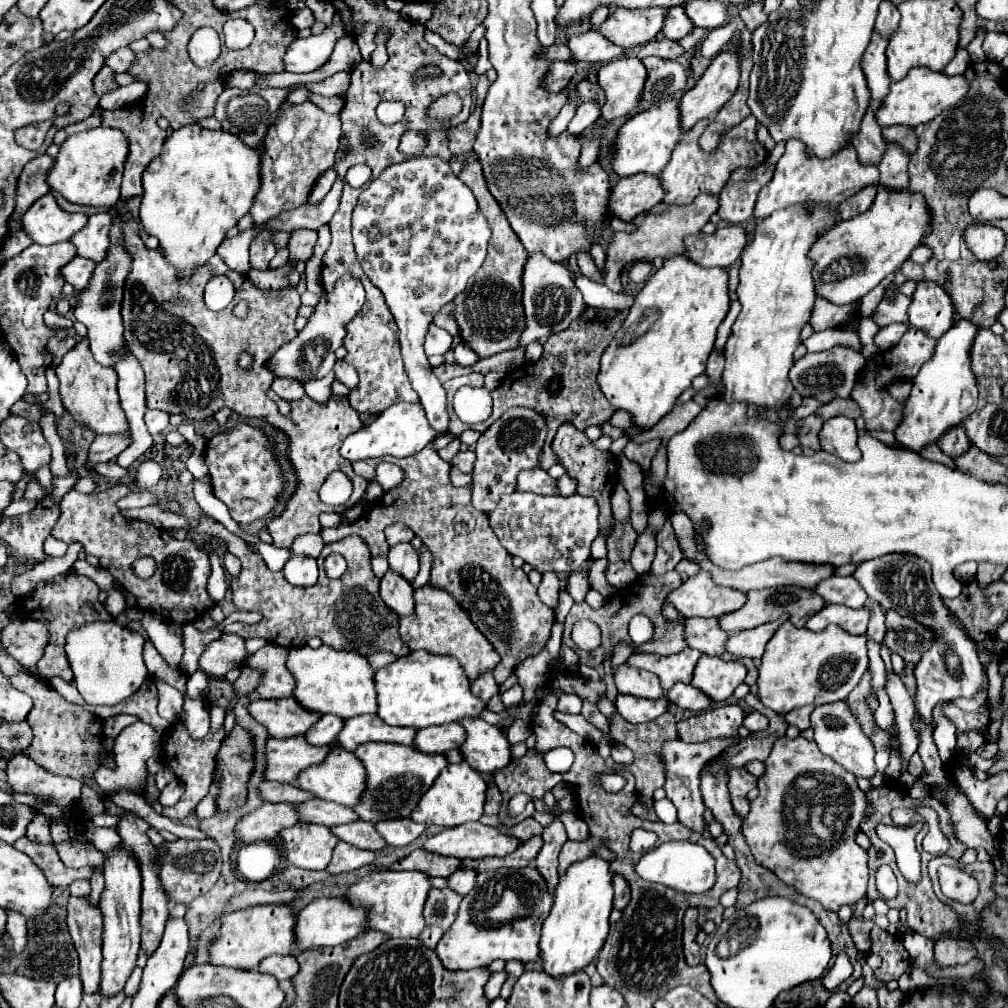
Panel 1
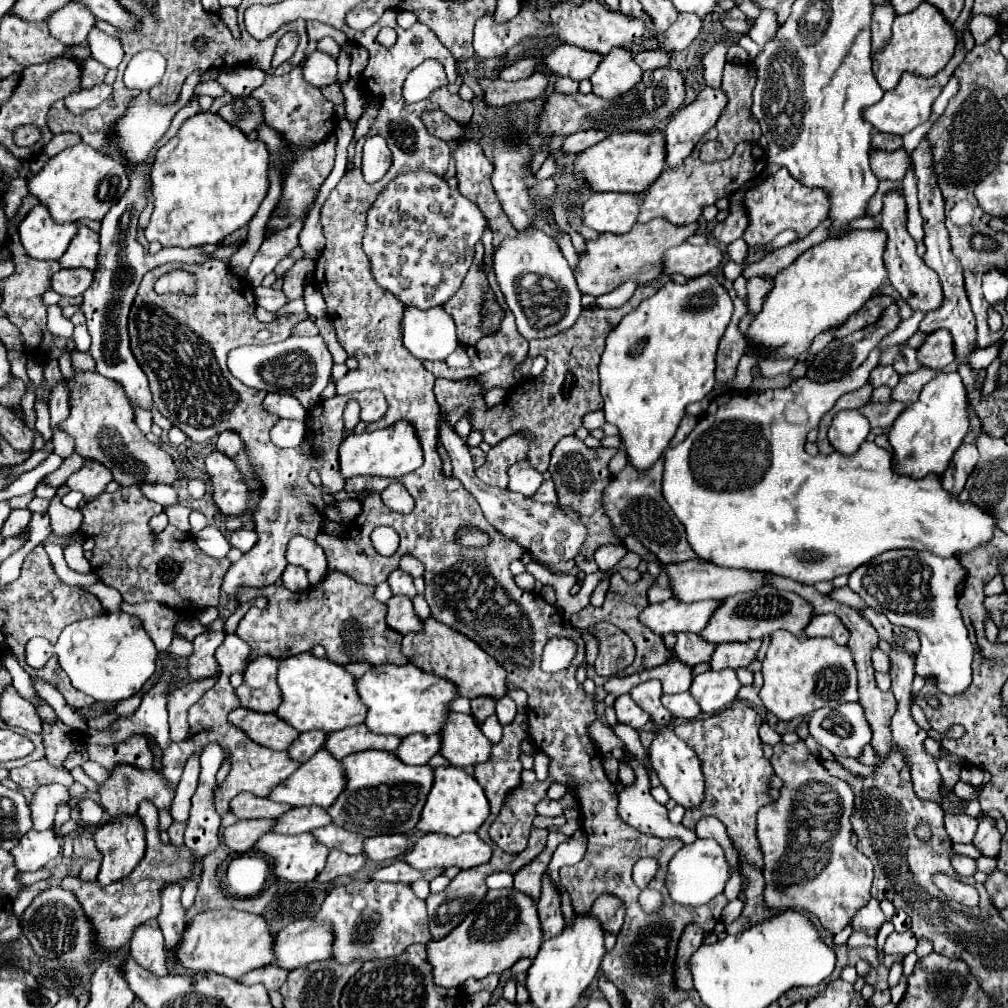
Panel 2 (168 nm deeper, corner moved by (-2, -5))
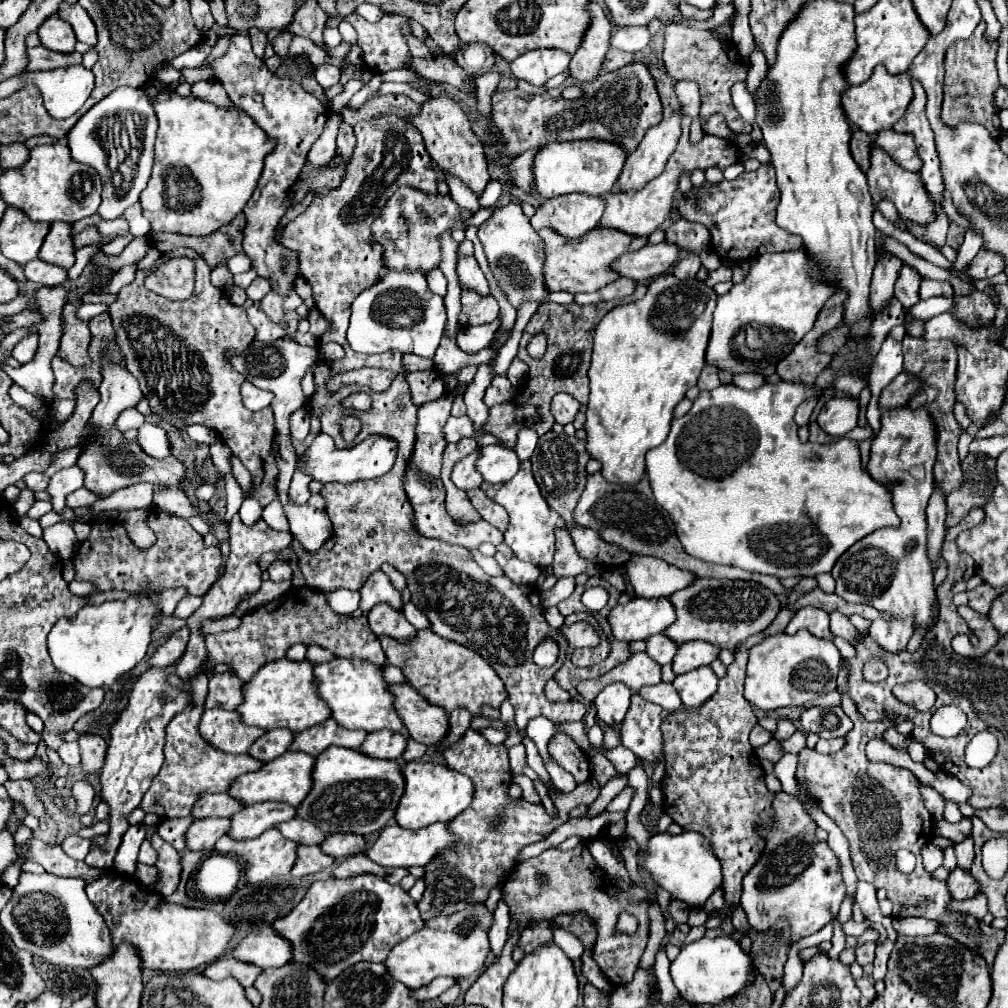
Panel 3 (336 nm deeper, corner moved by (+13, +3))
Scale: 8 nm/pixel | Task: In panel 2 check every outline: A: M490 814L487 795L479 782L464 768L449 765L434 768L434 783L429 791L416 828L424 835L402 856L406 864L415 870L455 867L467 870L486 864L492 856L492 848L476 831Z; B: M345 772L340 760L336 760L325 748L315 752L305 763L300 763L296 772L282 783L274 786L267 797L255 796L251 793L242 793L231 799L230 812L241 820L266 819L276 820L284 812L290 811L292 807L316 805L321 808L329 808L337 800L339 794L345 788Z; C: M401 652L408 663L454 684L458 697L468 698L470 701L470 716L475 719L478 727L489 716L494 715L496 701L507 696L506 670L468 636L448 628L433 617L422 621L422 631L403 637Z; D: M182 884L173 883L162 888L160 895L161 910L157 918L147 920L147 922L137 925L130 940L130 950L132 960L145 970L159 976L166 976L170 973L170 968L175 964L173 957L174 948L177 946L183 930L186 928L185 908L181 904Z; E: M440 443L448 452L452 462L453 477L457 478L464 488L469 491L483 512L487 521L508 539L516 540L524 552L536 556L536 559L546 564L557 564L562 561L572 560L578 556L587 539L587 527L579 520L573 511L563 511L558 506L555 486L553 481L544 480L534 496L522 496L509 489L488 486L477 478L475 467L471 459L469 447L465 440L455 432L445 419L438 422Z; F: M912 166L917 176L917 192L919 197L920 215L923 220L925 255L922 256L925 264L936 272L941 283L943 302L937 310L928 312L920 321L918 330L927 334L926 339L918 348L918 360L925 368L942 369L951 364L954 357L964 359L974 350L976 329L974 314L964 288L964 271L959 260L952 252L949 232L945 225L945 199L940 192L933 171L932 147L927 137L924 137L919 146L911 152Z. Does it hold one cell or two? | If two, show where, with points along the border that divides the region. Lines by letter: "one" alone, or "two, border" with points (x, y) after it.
A: two, border (423, 833), (440, 832), (453, 836), (463, 832), (475, 833)
B: two, border (266, 798), (289, 803), (292, 806)
C: two, border (470, 701), (474, 697), (480, 696), (491, 697), (495, 701)
D: two, border (156, 918), (159, 930), (163, 936), (164, 950), (169, 968)
E: two, border (531, 499), (544, 503), (557, 505)
F: two, border (927, 335), (938, 328), (944, 328), (950, 334), (954, 356)

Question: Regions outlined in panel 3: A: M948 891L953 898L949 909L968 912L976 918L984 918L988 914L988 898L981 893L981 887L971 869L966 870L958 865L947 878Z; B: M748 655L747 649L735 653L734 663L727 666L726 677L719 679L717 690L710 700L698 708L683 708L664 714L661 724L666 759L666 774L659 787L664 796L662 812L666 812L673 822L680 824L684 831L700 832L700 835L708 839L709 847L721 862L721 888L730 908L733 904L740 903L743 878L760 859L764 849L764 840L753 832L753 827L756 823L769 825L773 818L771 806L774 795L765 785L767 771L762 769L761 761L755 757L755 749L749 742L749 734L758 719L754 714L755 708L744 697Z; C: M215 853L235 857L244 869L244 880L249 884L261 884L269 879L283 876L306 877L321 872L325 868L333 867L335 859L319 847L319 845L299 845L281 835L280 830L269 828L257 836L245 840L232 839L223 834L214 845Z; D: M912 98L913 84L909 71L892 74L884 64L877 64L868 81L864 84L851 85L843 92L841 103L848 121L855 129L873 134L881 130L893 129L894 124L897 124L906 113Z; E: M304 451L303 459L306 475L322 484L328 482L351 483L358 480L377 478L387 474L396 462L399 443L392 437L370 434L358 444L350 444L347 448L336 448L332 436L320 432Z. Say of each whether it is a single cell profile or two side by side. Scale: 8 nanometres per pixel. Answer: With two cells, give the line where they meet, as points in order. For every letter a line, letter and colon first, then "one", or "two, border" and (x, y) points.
A: two, border (980, 893), (967, 899), (953, 900)
B: one
C: two, border (298, 844), (295, 862), (290, 870), (290, 875)
D: one
E: one

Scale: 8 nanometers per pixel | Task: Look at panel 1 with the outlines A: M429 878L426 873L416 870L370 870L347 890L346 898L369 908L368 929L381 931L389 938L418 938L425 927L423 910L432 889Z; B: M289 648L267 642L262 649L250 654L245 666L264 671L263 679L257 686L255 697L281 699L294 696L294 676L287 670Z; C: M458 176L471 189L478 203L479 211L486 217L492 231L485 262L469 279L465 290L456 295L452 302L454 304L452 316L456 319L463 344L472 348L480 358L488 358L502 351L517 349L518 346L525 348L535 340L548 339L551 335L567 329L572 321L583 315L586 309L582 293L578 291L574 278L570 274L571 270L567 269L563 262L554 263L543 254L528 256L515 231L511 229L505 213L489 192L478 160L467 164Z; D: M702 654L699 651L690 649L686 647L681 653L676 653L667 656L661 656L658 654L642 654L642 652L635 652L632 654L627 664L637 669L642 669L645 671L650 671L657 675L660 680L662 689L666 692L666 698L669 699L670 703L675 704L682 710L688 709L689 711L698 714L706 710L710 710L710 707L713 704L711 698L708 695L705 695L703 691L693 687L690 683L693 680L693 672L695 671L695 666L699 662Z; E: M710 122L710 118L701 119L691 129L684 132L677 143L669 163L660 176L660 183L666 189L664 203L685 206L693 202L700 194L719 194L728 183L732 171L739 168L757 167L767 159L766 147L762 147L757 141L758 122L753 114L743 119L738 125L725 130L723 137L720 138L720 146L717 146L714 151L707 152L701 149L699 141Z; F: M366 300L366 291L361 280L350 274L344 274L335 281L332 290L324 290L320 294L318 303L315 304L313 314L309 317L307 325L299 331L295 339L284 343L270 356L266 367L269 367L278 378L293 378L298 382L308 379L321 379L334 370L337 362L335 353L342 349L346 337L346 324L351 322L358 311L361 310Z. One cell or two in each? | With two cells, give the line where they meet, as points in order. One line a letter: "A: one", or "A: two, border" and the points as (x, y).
A: one
B: one
C: two, border (528, 256), (521, 272), (521, 306), (525, 318), (525, 327), (520, 333), (519, 345)
D: two, border (689, 684), (682, 681), (676, 682), (665, 691)
E: one
F: one

